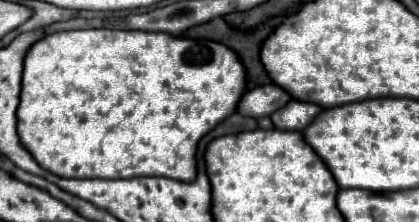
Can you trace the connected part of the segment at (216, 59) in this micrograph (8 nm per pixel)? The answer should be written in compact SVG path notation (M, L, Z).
M58 31L36 41L26 55L18 105L18 135L32 157L60 177L122 179L158 175L194 181L198 173L198 141L236 113L244 91L246 69L238 53L216 41L200 43L154 31Z

